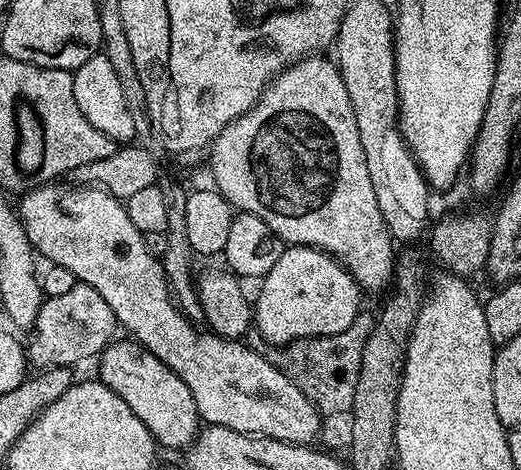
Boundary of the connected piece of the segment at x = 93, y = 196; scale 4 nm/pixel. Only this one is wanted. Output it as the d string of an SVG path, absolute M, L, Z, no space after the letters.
M54 181L43 187L34 187L32 191L20 196L19 216L25 230L25 236L38 256L41 255L52 266L71 269L79 283L86 283L111 305L118 324L125 327L130 336L142 347L146 347L163 365L177 374L191 389L195 397L197 414L206 424L215 427L235 429L248 435L262 435L268 439L278 439L287 443L309 445L321 431L323 416L313 402L295 386L279 368L264 354L252 351L245 341L225 339L208 330L198 329L175 302L166 279L162 260L152 255L145 244L145 236L127 217L127 209L122 200L97 185L72 185L64 187L64 182Z

